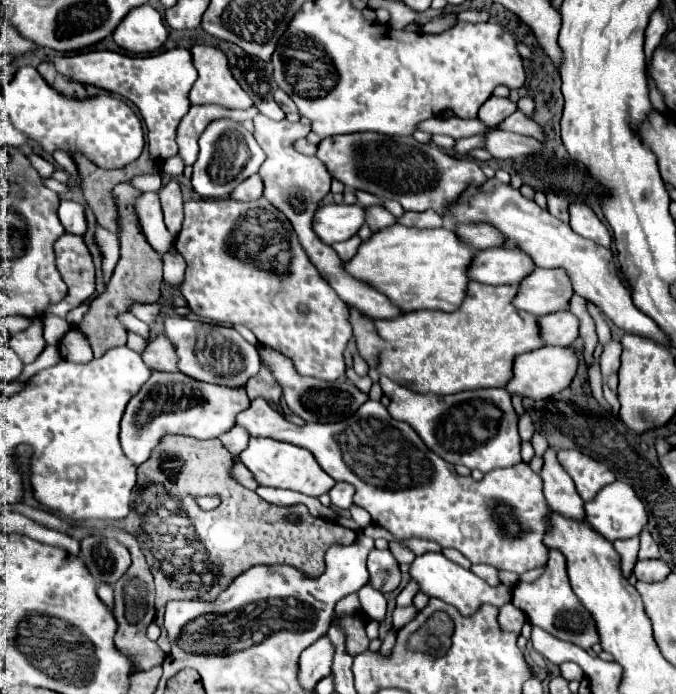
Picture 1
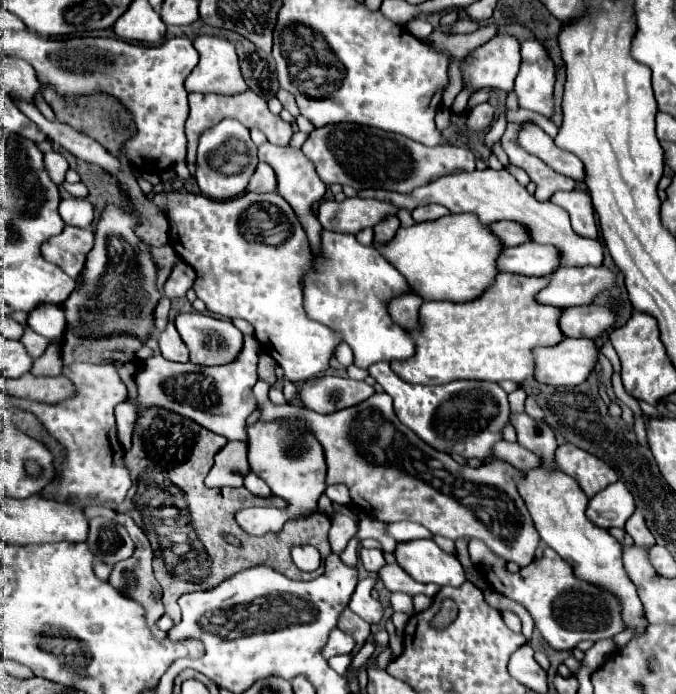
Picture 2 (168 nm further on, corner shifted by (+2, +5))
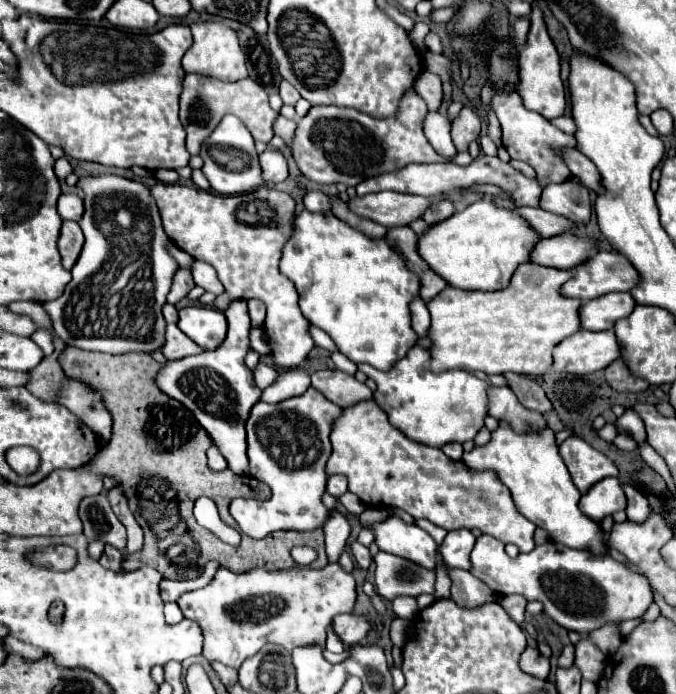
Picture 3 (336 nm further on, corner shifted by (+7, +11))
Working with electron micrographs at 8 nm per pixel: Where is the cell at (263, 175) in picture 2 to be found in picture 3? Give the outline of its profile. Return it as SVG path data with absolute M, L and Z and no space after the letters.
M265 149L259 155L259 163L261 163L261 171L263 171L263 183L265 185L275 185L279 181L287 179L287 161L279 151L271 151Z

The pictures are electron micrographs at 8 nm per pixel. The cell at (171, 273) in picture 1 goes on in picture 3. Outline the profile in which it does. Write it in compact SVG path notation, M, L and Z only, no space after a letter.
M179 267L177 273L175 273L175 277L173 277L173 285L171 285L171 291L169 291L169 295L167 295L167 301L175 305L175 303L181 301L183 297L187 297L187 293L189 293L193 287L195 287L195 283L193 283L191 271L185 269L185 267Z

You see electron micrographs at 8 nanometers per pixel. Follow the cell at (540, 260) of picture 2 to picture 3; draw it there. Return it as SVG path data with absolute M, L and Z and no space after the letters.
M557 235L557 237L539 239L529 253L529 261L543 267L555 267L567 271L587 261L595 251L597 243L589 237Z

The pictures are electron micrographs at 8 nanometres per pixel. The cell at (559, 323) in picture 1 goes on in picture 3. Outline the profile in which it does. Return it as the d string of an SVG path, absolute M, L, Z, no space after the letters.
M607 293L603 297L591 299L581 305L579 321L581 329L587 331L605 331L613 329L613 325L627 317L635 307L635 301L629 293Z

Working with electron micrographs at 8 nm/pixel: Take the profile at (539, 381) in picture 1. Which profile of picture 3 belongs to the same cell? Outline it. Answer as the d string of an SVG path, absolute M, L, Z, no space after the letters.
M579 329L571 337L555 345L551 371L585 375L605 369L611 361L619 357L621 353L613 331L593 333Z

